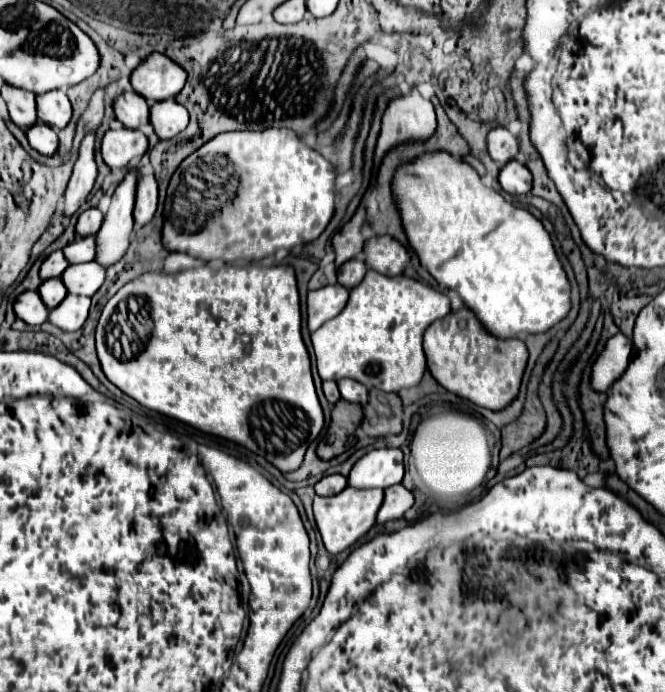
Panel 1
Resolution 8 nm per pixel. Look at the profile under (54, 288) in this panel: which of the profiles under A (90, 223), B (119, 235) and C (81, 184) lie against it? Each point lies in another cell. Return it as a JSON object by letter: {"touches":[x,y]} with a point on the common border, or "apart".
{"A":"apart","B":"apart","C":"apart"}

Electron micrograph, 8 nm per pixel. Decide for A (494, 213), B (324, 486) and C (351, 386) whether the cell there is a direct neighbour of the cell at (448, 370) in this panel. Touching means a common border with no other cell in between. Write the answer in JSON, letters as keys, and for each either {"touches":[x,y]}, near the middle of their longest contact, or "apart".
{"A":{"touches":[487,328]},"B":"apart","C":"apart"}

